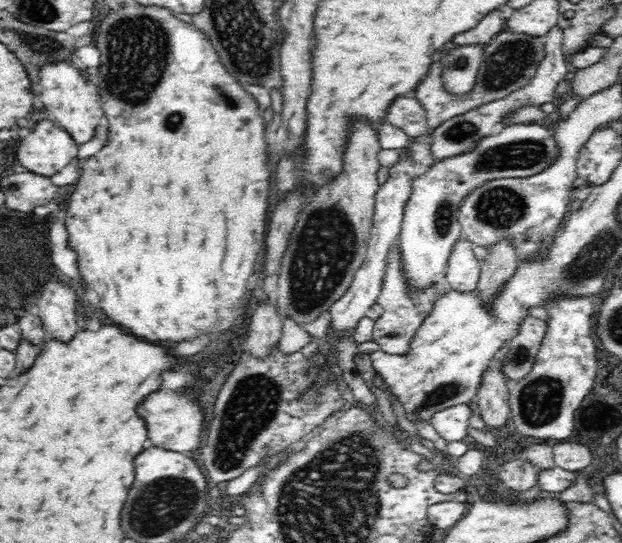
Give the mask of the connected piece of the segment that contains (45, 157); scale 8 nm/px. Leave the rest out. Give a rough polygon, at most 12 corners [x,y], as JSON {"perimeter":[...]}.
{"perimeter":[[40,120],[20,140],[18,162],[54,176],[76,158],[76,140],[62,125]]}

